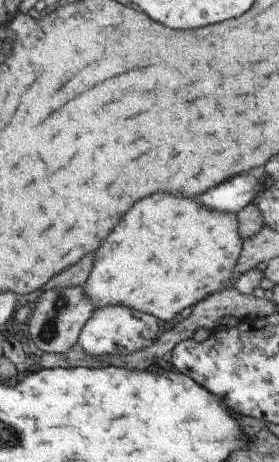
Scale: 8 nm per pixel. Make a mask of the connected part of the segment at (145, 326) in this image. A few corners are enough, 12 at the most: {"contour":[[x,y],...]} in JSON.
{"contour":[[124,304],[92,313],[77,344],[122,356],[157,340],[160,320]]}

